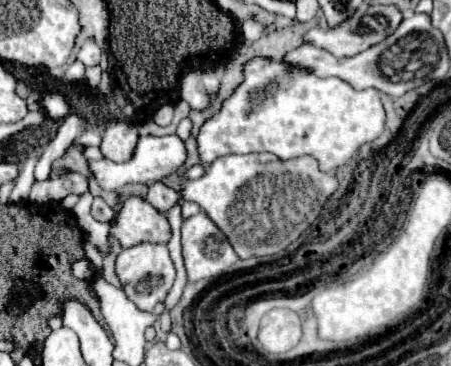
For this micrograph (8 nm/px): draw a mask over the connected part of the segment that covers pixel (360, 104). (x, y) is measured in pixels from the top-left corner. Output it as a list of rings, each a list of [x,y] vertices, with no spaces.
[[[255,59],[245,65],[245,81],[239,85],[239,89],[227,99],[227,103],[223,103],[217,115],[203,123],[197,141],[205,167],[221,155],[267,151],[277,155],[279,159],[311,155],[319,161],[319,167],[323,171],[331,171],[345,165],[365,143],[377,139],[383,133],[383,127],[385,109],[381,105],[377,89],[357,91],[341,79],[319,79],[311,73],[305,75],[303,71],[299,75],[297,69],[289,69],[281,61]]]

